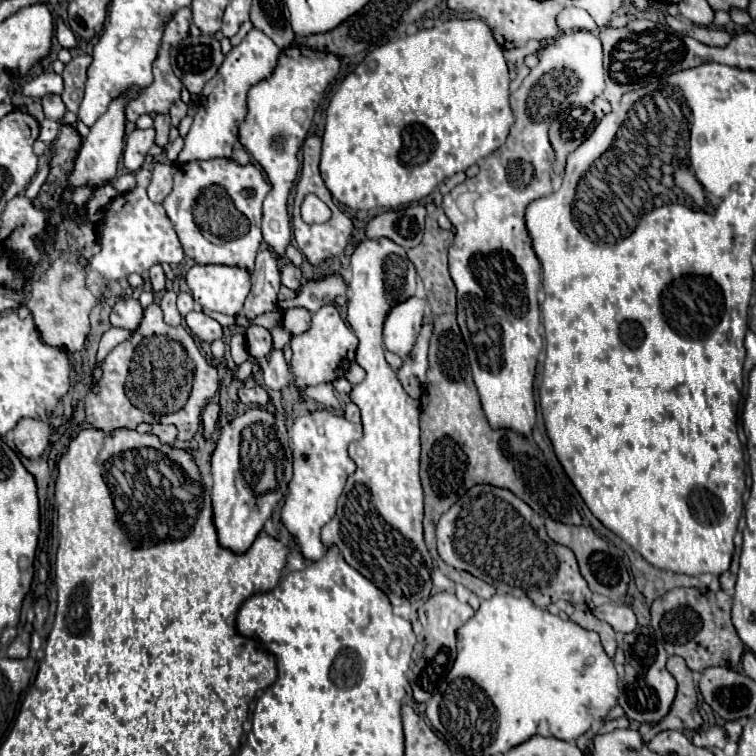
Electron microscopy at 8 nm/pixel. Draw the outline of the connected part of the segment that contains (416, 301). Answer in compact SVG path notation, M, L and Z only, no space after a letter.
M410 297L410 301L394 305L384 321L384 347L402 359L408 357L422 327L424 313L426 299L420 297Z

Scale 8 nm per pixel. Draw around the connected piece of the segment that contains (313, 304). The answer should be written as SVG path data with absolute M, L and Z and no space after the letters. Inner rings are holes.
M330 273L322 279L312 279L300 287L296 297L288 301L292 307L304 307L310 313L318 311L324 303L334 303L338 295L346 295L348 285L342 275Z

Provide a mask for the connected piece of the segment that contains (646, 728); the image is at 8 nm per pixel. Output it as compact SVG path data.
M674 655L668 659L668 671L674 675L674 679L678 681L678 693L676 693L676 699L674 699L674 705L670 709L670 713L650 725L650 723L644 723L640 725L640 733L642 733L642 739L648 743L650 739L654 738L654 735L658 735L662 729L678 729L678 731L698 731L702 727L702 717L698 713L698 707L696 707L696 687L694 687L694 677L692 677L692 671L688 669L686 661L682 661L682 657Z

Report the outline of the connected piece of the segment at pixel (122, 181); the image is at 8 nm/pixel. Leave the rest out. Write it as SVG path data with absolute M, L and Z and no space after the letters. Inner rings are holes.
M127 173L114 179L111 184L119 194L122 194L132 190L136 185L136 181L133 173Z

